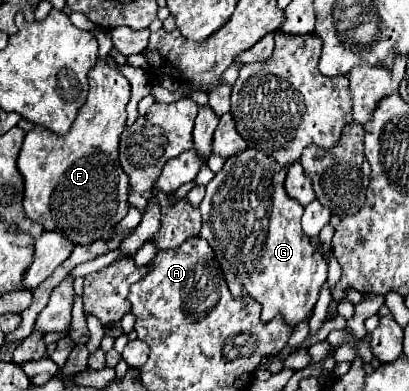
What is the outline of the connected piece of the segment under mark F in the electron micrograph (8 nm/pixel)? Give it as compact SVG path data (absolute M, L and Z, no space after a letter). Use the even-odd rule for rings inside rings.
M97 60L97 68L89 72L89 96L85 108L77 114L69 134L55 136L41 126L27 132L17 158L17 168L25 182L25 218L41 224L47 232L65 236L73 244L91 244L111 236L113 228L129 210L129 176L117 158L129 96L131 86L127 78L119 74L117 64L113 60Z

